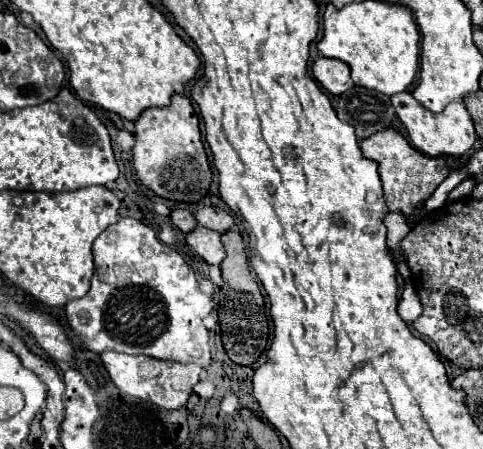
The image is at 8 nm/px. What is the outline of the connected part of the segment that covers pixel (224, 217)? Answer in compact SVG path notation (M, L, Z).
M201 206L197 212L195 212L195 220L205 226L205 228L211 228L215 232L227 232L229 228L235 226L235 220L229 212L221 210L221 208L215 208L215 206Z

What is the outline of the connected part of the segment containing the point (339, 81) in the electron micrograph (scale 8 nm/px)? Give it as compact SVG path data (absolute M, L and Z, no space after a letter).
M317 58L313 62L313 78L331 94L343 94L353 88L353 80L349 76L349 66L335 58Z

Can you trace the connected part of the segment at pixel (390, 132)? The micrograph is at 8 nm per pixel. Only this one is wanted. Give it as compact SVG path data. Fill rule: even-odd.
M393 128L381 130L381 132L365 138L361 142L361 150L363 150L365 158L371 158L371 160L375 160L379 164L385 202L387 202L389 210L391 212L401 212L405 218L409 218L415 212L415 208L421 202L425 202L433 194L433 190L449 174L449 170L445 166L439 168L439 160L441 160L441 164L445 164L445 158L429 158L429 156L421 154Z

